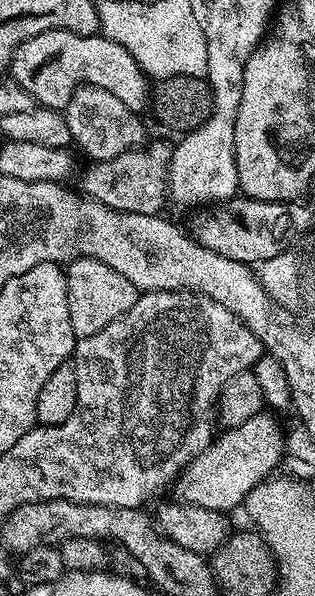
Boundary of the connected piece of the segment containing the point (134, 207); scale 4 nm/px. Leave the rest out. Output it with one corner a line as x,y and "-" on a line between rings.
151,143
127,151
113,160
90,162
90,167
81,175
80,190
93,202
102,203
112,211
158,214
162,210
160,207
167,203
169,162
173,157
173,147
165,143

